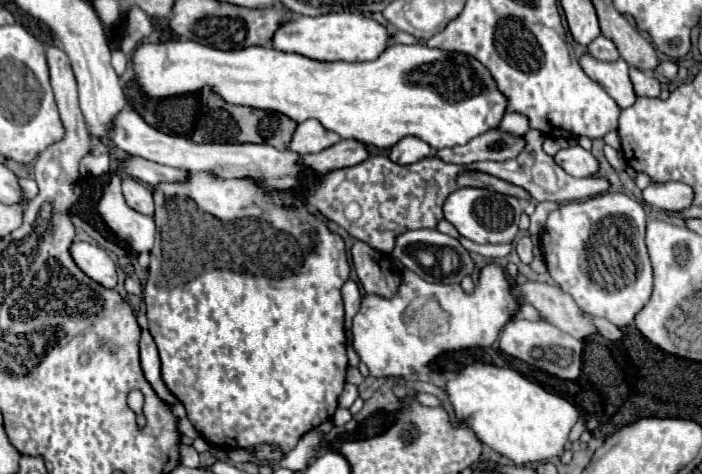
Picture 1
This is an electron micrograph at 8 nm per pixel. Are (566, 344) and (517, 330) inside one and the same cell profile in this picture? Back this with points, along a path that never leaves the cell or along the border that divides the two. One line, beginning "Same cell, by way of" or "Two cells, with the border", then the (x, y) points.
Same cell, by way of (540, 341)

